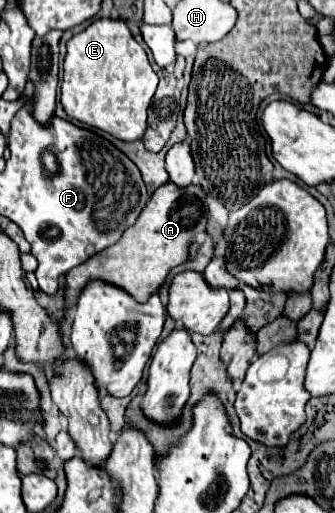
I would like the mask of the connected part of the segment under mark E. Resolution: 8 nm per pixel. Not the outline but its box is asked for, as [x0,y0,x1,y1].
[60,19,158,141]

